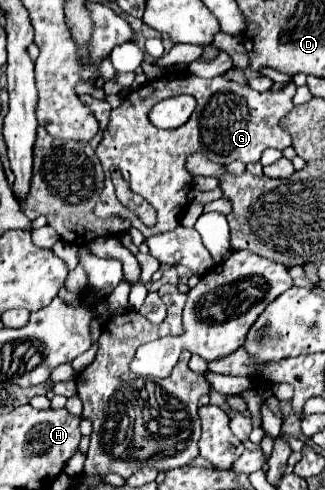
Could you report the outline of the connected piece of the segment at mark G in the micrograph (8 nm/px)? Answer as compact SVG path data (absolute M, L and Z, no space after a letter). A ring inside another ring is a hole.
M169 70L165 74L161 74L159 78L153 78L149 80L147 84L143 84L141 88L137 90L131 90L119 106L112 109L111 116L109 116L109 124L103 132L103 140L99 142L95 154L97 158L101 160L101 166L105 170L105 188L101 192L101 198L95 206L95 214L99 218L107 218L107 216L124 217L131 223L131 227L138 229L145 234L145 238L153 236L153 234L159 234L159 232L167 232L171 228L177 228L177 224L181 222L181 216L189 204L187 200L187 192L193 188L193 176L185 170L185 160L187 156L195 154L195 152L201 152L205 154L211 162L217 162L217 164L231 164L233 160L241 160L245 164L249 162L257 162L261 158L261 152L265 148L287 148L291 146L291 136L285 128L279 126L281 118L285 118L289 114L289 110L293 108L293 98L295 94L295 86L289 84L277 92L255 92L251 90L249 86L241 86L237 82L231 82L231 80L225 80L223 76L215 76L211 80L205 80L205 78L199 78L195 74L187 74L187 72L175 72L175 70ZM179 94L191 94L195 100L197 100L197 106L189 119L187 124L179 126L177 130L159 130L155 128L149 121L149 110L165 100L165 98L171 98L171 96L179 96ZM111 166L117 166L125 178L125 182L129 184L131 192L143 196L155 210L157 210L157 224L155 226L145 226L143 222L138 223L139 218L136 214L133 214L128 208L122 205L117 200L117 196L113 196L113 184L111 184L111 178L109 178L109 170Z

